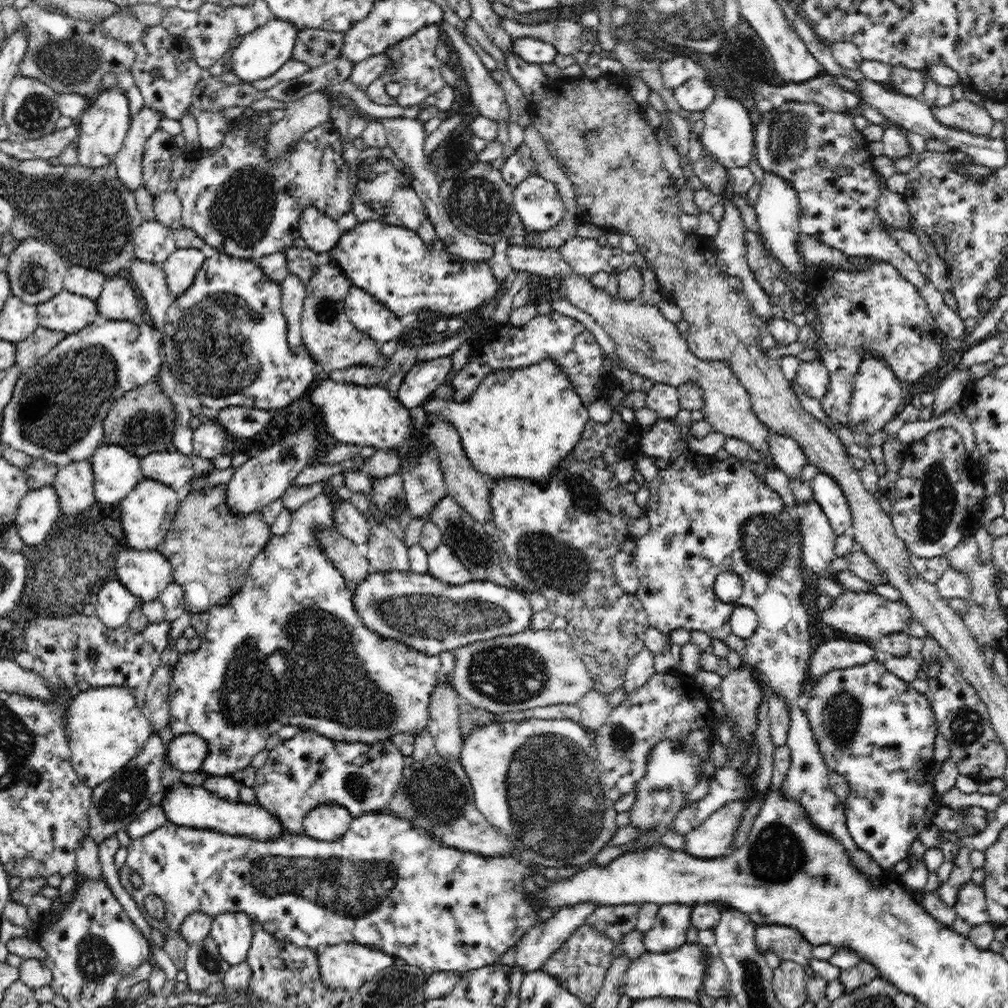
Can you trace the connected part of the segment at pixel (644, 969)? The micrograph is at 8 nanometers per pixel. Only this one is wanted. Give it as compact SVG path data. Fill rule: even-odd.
M684 943L677 949L667 953L650 954L644 952L638 958L632 960L628 972L622 978L620 994L626 994L631 1000L648 997L670 997L687 1000L688 1002L700 1002L708 968L708 954L712 948L702 943Z

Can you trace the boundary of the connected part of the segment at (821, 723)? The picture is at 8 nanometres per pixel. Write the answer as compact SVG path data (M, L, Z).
M876 660L862 666L832 670L812 682L808 696L805 715L809 718L820 755L830 772L842 775L850 786L850 794L843 804L846 829L860 850L882 869L890 868L905 860L911 842L932 824L932 816L939 807L934 785L934 766L937 763L934 740L938 728L930 701Z

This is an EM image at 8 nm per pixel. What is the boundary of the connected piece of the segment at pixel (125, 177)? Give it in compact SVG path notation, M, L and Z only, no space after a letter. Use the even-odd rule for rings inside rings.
M143 106L129 124L124 144L116 154L114 163L117 177L130 194L135 195L136 190L143 186L141 160L144 145L148 135L152 134L154 129L158 129L158 118L162 117Z

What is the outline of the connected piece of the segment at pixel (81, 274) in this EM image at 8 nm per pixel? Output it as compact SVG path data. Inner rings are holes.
M72 266L67 268L67 276L64 278L64 291L84 296L88 301L95 302L101 296L106 281L102 273Z

